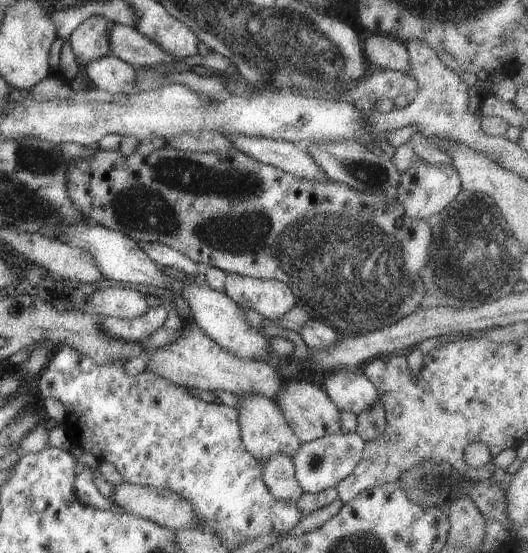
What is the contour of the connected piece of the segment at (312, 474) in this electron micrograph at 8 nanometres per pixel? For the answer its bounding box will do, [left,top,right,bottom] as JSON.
[290,431,365,493]

